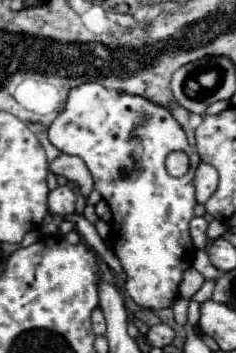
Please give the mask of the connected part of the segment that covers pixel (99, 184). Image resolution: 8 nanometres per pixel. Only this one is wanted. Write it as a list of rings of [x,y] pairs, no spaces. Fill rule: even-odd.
[[[80,84],[74,86],[68,94],[64,110],[48,128],[50,142],[64,154],[78,156],[86,162],[92,178],[94,188],[102,194],[106,204],[112,210],[112,228],[108,236],[108,244],[112,246],[114,254],[120,258],[122,268],[126,272],[126,290],[130,298],[144,306],[144,308],[166,308],[174,302],[178,284],[186,268],[192,266],[196,248],[192,244],[188,224],[194,218],[196,206],[196,190],[194,190],[194,172],[200,164],[200,156],[190,148],[186,140],[186,132],[170,114],[168,108],[144,98],[126,92],[114,92],[104,88],[102,84]],[[184,150],[190,156],[190,170],[182,178],[172,178],[166,174],[164,160],[168,152]]]

